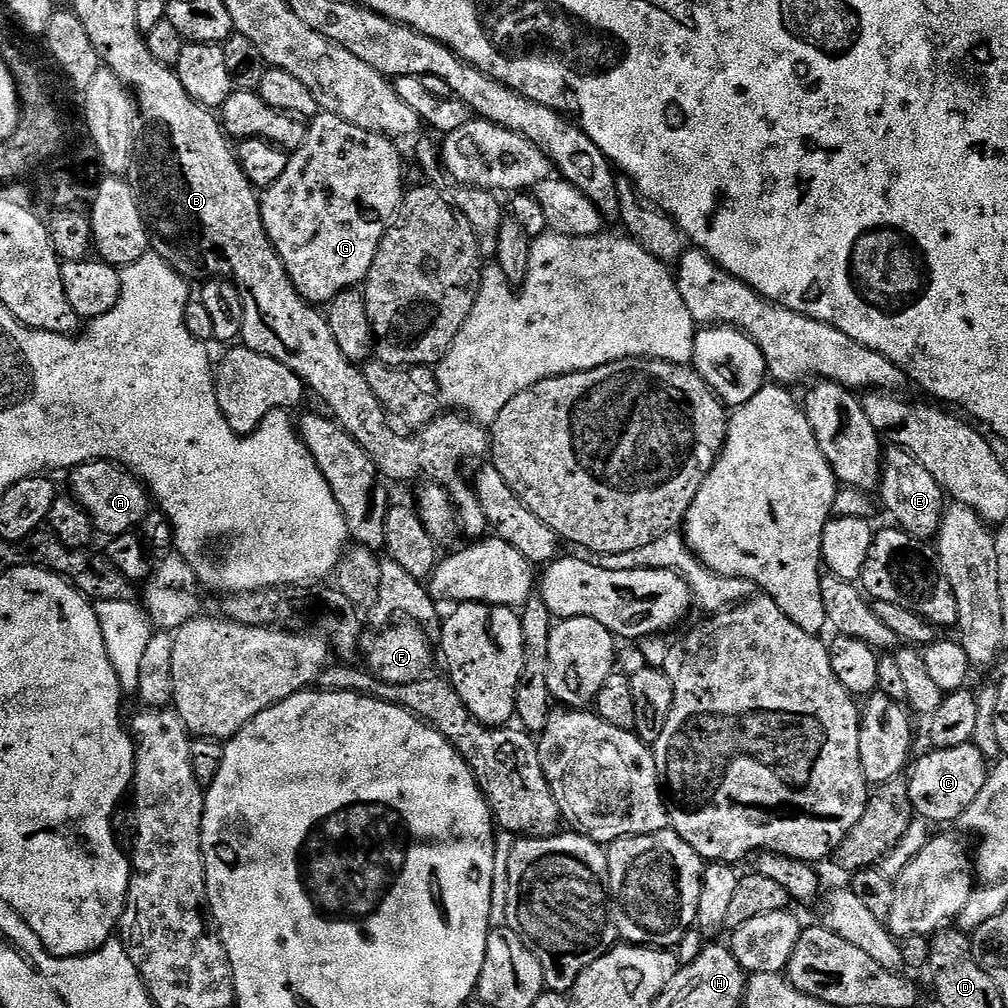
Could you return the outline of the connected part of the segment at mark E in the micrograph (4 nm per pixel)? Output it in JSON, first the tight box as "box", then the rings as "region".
{"box":[882,446,946,538],"region":[[[892,446],[887,449],[886,463],[882,473],[882,493],[888,500],[892,500],[892,512],[896,515],[895,523],[911,536],[921,538],[935,537],[940,531],[940,524],[944,521],[946,511],[946,493],[936,481],[934,474],[922,466],[906,449]]]}

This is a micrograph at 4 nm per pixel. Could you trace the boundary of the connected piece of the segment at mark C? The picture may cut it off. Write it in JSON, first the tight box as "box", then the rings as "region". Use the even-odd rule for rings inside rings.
{"box":[907,743,990,826],"region":[[[975,743],[954,746],[953,748],[936,748],[929,756],[913,763],[910,768],[912,777],[908,780],[907,803],[924,820],[933,825],[948,826],[951,820],[967,813],[988,782],[990,760]]]}

